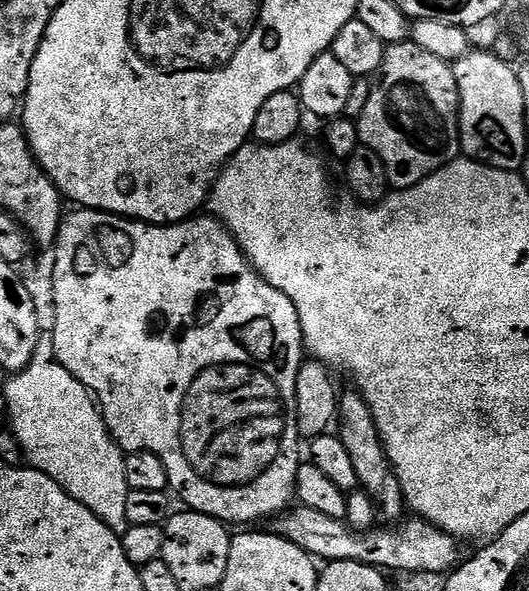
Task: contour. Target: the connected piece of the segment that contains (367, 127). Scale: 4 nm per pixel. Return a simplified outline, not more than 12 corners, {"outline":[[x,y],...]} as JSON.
{"outline":[[386,46],[356,124],[390,188],[462,154],[450,64]]}

